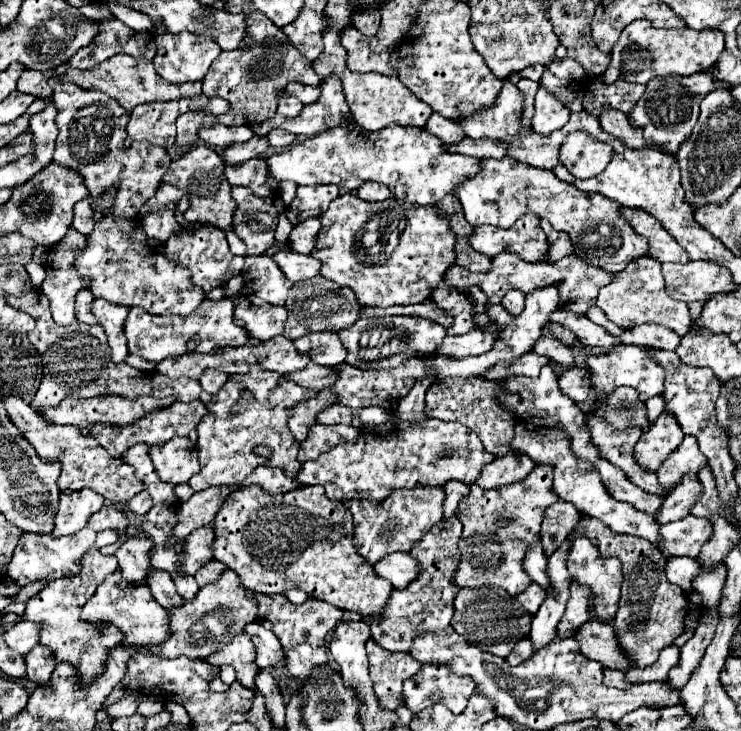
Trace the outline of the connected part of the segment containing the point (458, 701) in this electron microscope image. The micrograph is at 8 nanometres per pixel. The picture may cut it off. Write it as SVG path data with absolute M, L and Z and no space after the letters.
M424 664L416 676L404 684L406 708L414 714L434 704L444 704L450 712L460 714L466 708L476 684L448 672L442 664Z

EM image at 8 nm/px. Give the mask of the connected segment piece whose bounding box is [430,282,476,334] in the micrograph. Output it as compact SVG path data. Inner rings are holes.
M444 282L432 290L430 298L446 312L452 316L452 326L448 328L450 334L466 334L468 330L472 330L476 326L474 322L474 308L472 304L468 304L466 296L462 296L460 292L454 292L450 288L444 286Z

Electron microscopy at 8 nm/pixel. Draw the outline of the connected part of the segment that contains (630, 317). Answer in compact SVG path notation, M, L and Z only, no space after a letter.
M640 256L638 260L630 262L622 272L616 272L614 280L606 288L600 288L596 306L602 308L608 320L618 324L620 328L632 328L638 324L660 324L684 336L692 324L686 304L674 302L672 298L666 296L660 262L650 256Z

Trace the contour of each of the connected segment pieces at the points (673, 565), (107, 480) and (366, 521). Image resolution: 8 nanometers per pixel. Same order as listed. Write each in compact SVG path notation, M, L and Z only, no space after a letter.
M668 556L666 558L666 576L672 584L680 586L684 592L690 592L690 582L698 574L698 564L686 556Z
M4 396L4 406L14 426L34 446L40 458L62 462L62 474L58 478L58 486L62 492L74 492L78 488L92 488L112 502L128 502L134 494L144 490L142 482L134 476L132 466L124 464L118 458L112 458L96 440L82 434L80 428L74 428L70 424L66 426L50 424L48 420L42 420L42 416L38 416L38 412L32 412L30 406L18 396Z
M416 486L396 488L382 504L370 504L368 500L352 500L348 504L354 516L354 546L370 564L376 564L386 554L410 552L412 544L424 536L436 522L442 520L442 488Z

